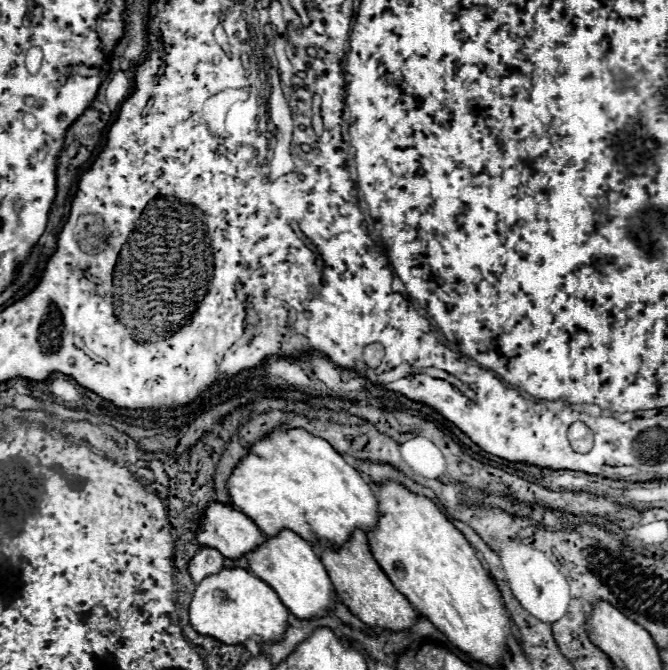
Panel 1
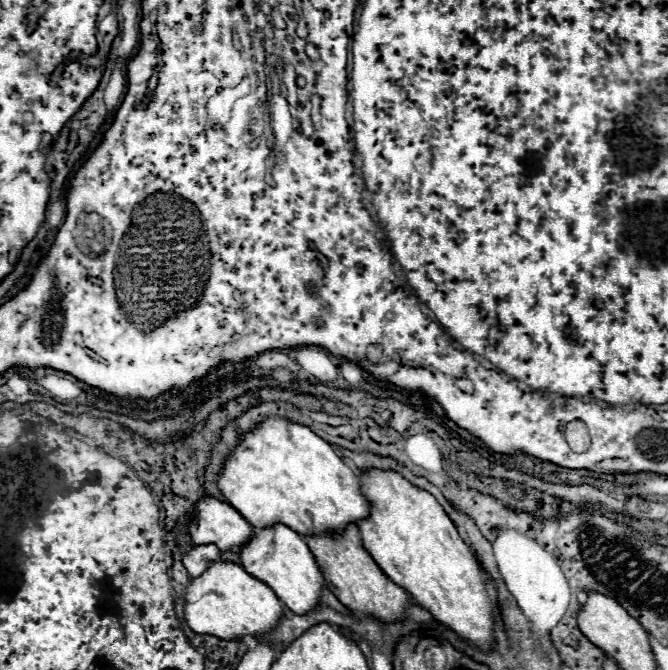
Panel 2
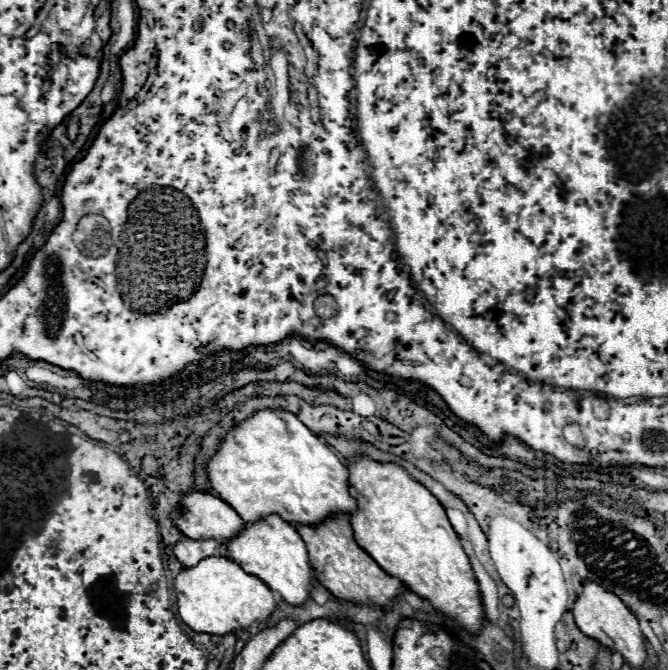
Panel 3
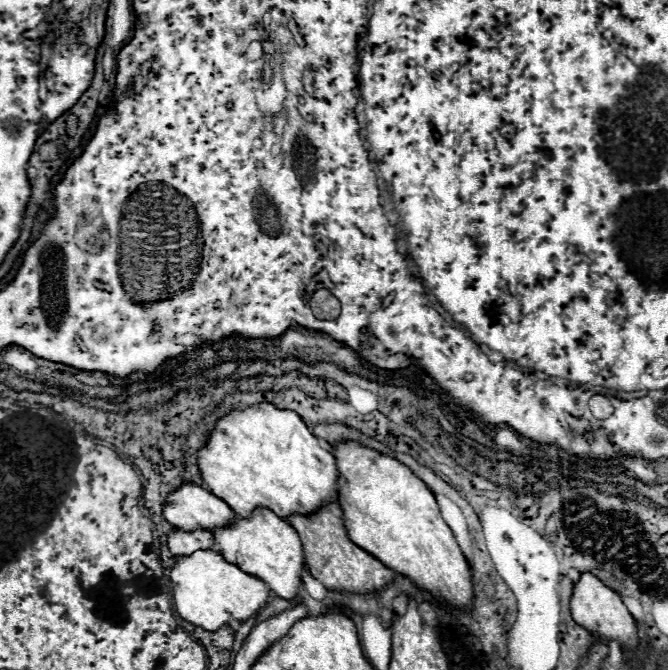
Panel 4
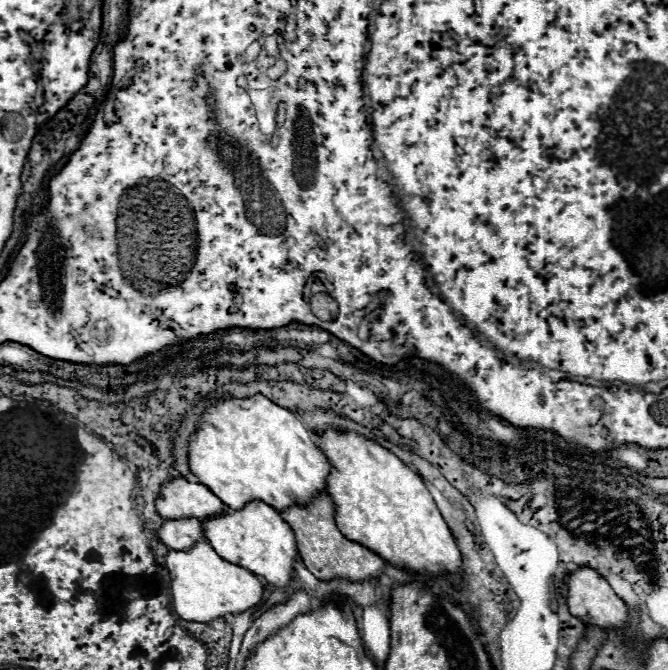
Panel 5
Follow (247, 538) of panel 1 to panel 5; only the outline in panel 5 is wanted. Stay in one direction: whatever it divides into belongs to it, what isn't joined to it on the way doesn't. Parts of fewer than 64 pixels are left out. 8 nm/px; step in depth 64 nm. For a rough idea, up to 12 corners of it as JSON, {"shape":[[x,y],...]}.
{"shape":[[166,482],[156,500],[168,520],[206,520],[226,504],[204,484]]}

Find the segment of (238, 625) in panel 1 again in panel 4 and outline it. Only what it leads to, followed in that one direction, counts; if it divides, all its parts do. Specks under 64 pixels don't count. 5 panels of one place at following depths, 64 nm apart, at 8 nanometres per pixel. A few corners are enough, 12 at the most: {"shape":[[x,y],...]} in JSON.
{"shape":[[216,552],[178,556],[176,612],[216,632],[246,622],[270,588]]}

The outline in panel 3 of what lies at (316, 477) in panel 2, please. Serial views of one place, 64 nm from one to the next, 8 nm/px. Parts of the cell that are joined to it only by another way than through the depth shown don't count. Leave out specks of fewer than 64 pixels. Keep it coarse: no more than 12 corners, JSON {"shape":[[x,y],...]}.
{"shape":[[260,410],[208,460],[244,522],[350,516],[348,468],[294,414]]}

